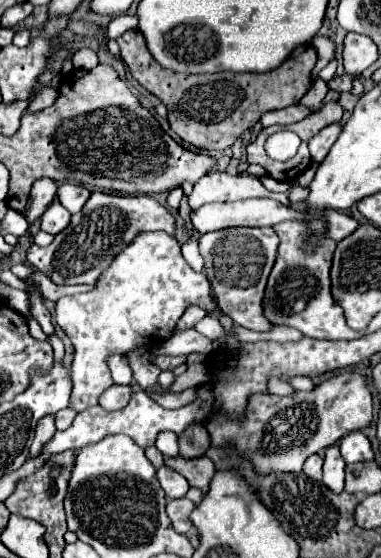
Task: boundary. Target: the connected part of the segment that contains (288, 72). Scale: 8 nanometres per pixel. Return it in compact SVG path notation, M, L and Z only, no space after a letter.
M128 30L124 32L118 40L120 46L120 58L126 62L126 66L130 68L132 76L154 96L158 96L170 110L170 124L172 130L186 142L198 146L198 148L208 148L208 150L224 150L228 146L234 144L234 140L240 138L242 132L250 130L264 112L270 110L278 110L278 108L286 108L292 104L298 104L300 98L308 92L310 88L310 72L316 64L316 50L310 44L298 46L278 68L264 72L264 74L234 74L234 72L218 72L218 74L176 74L172 70L162 68L148 52L146 42L142 32L138 30Z

